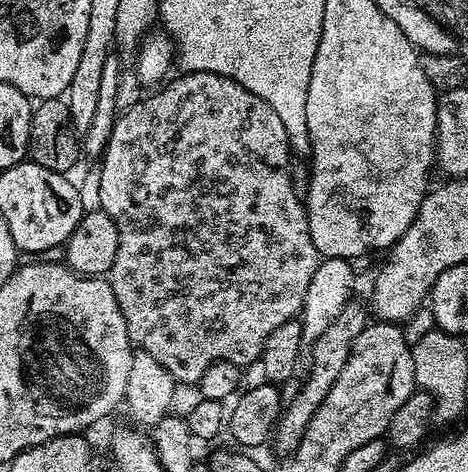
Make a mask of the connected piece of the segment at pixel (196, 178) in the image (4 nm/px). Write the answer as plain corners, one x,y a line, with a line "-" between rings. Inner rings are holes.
185,72
174,82
166,84
153,95
142,97
133,106
126,106
117,114
109,143
99,160
99,197
101,209
115,220
119,232
119,252
115,252
115,264
111,264
107,281
119,300
123,320
127,324
130,343
137,350
147,352
171,372
174,382
200,383
203,372
211,368
213,362
230,362
239,368
246,368
260,359
267,336
279,328
279,324
294,321
304,308
307,288
319,263
319,255
311,240
309,221
305,215
302,195
295,192
289,175
291,151
287,128
271,109
267,100
259,100
255,92
247,92
235,80
219,76
215,72

